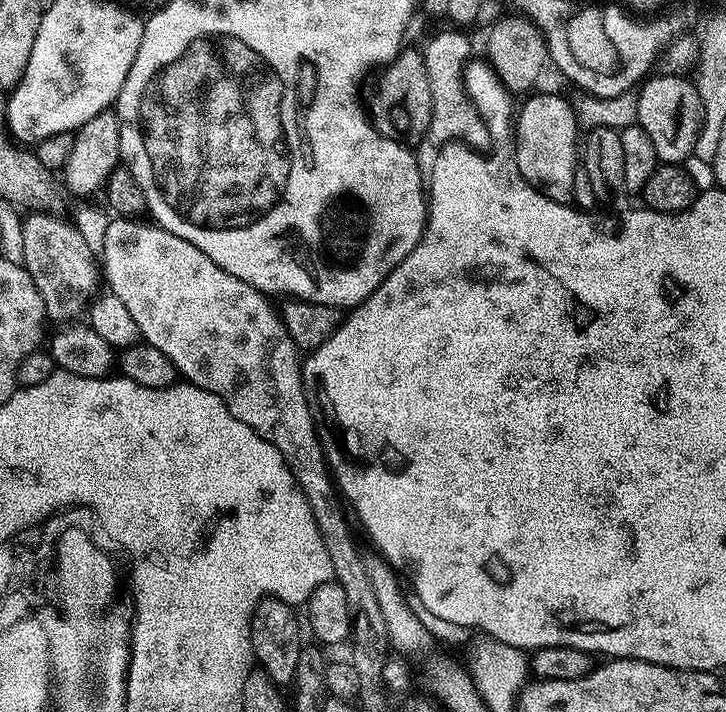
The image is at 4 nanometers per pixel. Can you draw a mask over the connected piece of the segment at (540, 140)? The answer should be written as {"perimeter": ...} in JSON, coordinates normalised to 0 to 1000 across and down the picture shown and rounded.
{"perimeter":[[[744,129],[713,152],[711,167],[712,230],[716,247],[752,278],[770,287],[791,281],[791,244],[796,235],[796,173],[793,153],[760,129]]]}

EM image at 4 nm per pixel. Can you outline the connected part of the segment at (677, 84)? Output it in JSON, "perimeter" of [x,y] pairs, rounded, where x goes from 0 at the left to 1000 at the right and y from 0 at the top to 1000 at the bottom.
{"perimeter":[[[904,104],[888,111],[880,122],[877,140],[877,166],[875,173],[882,176],[890,188],[895,188],[895,199],[901,199],[905,226],[917,230],[941,232],[948,219],[955,218],[957,199],[964,190],[964,180],[970,174],[968,146],[963,140],[963,126],[960,119],[941,105],[913,105]]]}

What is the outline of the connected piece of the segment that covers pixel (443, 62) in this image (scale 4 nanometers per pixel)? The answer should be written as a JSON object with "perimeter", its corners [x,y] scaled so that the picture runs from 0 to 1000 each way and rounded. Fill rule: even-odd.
{"perimeter":[[[638,44],[606,45],[590,63],[581,67],[587,87],[587,110],[592,110],[592,149],[595,170],[587,187],[601,205],[624,199],[643,202],[652,211],[667,211],[674,206],[675,190],[664,166],[656,159],[639,125],[639,96],[652,77],[650,62],[638,51]],[[650,73],[650,74],[649,74]]]}

